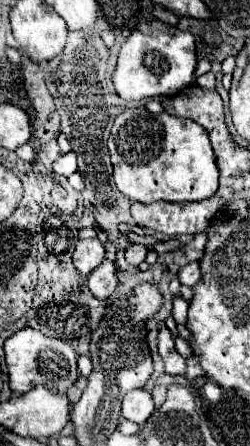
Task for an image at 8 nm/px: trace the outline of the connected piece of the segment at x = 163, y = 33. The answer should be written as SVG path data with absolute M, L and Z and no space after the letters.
M160 19L142 21L130 33L118 55L118 67L112 77L116 93L126 101L144 101L160 95L176 95L194 81L196 45L190 31L180 31Z

